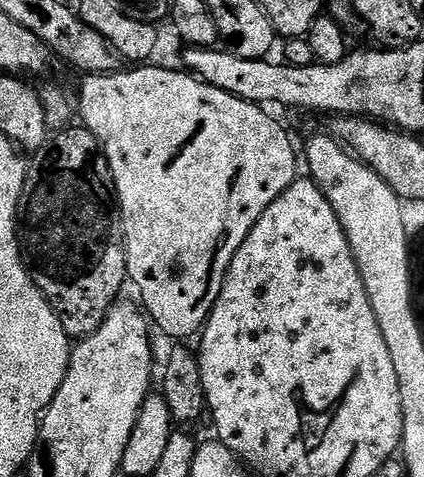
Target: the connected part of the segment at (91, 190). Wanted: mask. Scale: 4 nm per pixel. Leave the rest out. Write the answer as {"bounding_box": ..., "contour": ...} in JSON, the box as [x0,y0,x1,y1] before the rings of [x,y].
{"bounding_box":[18,125,128,340],"contour":[[[74,125],[59,129],[55,133],[58,135],[55,138],[53,135],[29,159],[22,202],[18,206],[18,244],[22,247],[22,260],[30,278],[58,313],[64,332],[72,340],[81,340],[92,336],[92,332],[104,324],[108,312],[119,301],[122,285],[127,285],[128,275],[122,212],[118,208],[106,153],[90,130]]]}

